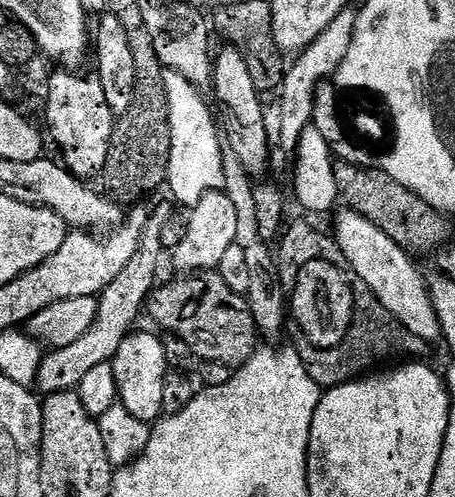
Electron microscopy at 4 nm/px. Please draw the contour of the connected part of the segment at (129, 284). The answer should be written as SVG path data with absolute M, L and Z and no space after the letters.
M169 205L158 206L147 217L142 239L136 248L136 256L128 260L124 272L120 272L120 276L116 276L116 280L112 280L112 284L108 284L108 288L98 298L98 311L96 320L92 320L92 328L88 328L88 332L84 332L84 336L80 336L76 344L68 344L68 348L59 350L51 349L43 357L36 383L37 389L42 389L43 395L74 390L80 380L84 380L84 376L88 376L88 372L96 368L96 364L113 363L116 352L120 352L120 344L124 344L124 340L137 327L134 325L137 324L138 317L144 314L144 307L159 281L158 265L162 262L162 254L164 255L162 233L170 211Z

